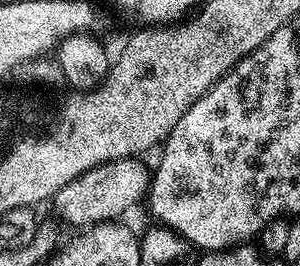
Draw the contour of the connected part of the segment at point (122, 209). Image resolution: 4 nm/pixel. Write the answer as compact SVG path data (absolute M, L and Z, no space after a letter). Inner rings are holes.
M128 157L126 159L113 159L109 163L103 163L99 167L89 169L85 173L81 173L73 181L69 181L65 185L61 185L61 189L57 189L57 193L53 196L53 204L55 203L55 211L67 223L79 227L75 229L86 229L96 223L106 223L108 221L118 220L123 214L134 205L135 202L142 200L146 196L151 186L152 172L149 167L143 164L144 160L139 157Z

